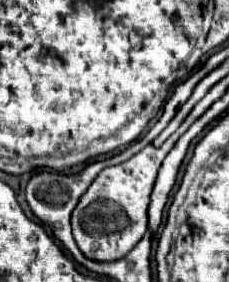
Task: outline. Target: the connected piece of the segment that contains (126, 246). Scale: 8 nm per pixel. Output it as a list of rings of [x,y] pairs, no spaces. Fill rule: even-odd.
[[[193,94],[177,112],[173,122],[149,144],[145,146],[139,154],[129,158],[123,164],[109,166],[99,172],[99,176],[93,180],[93,184],[87,188],[87,192],[81,196],[79,204],[75,206],[71,214],[71,226],[73,226],[73,238],[79,246],[79,250],[91,258],[91,260],[119,260],[123,258],[147,232],[147,208],[151,202],[151,190],[155,186],[155,178],[159,172],[159,166],[165,156],[157,156],[157,150],[161,144],[179,128],[179,124],[185,120],[185,116],[191,112],[191,108],[199,102],[201,98]],[[115,202],[121,206],[123,212],[109,212],[109,204]],[[99,208],[101,212],[97,212]]]

